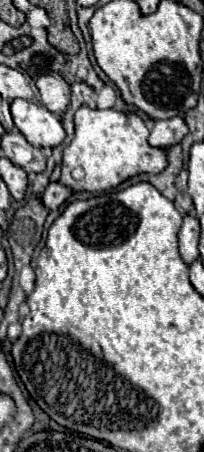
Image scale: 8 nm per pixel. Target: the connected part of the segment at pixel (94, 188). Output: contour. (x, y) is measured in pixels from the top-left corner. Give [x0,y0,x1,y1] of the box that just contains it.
[60,106,166,192]

